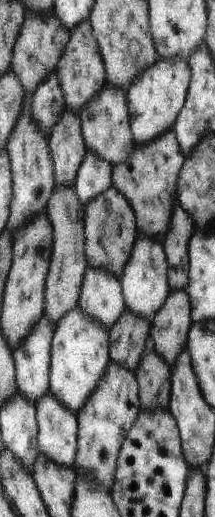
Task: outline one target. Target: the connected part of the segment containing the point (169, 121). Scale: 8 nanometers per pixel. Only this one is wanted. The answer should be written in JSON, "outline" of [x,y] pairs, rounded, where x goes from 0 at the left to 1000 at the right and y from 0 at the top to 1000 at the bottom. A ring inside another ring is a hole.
{"outline":[[[740,112],[735,120],[716,120],[716,128],[674,135],[623,155],[605,170],[591,170],[581,178],[591,213],[633,280],[670,282],[805,250],[828,221],[856,209],[884,155],[879,124],[856,112],[791,112],[791,116]]]}

